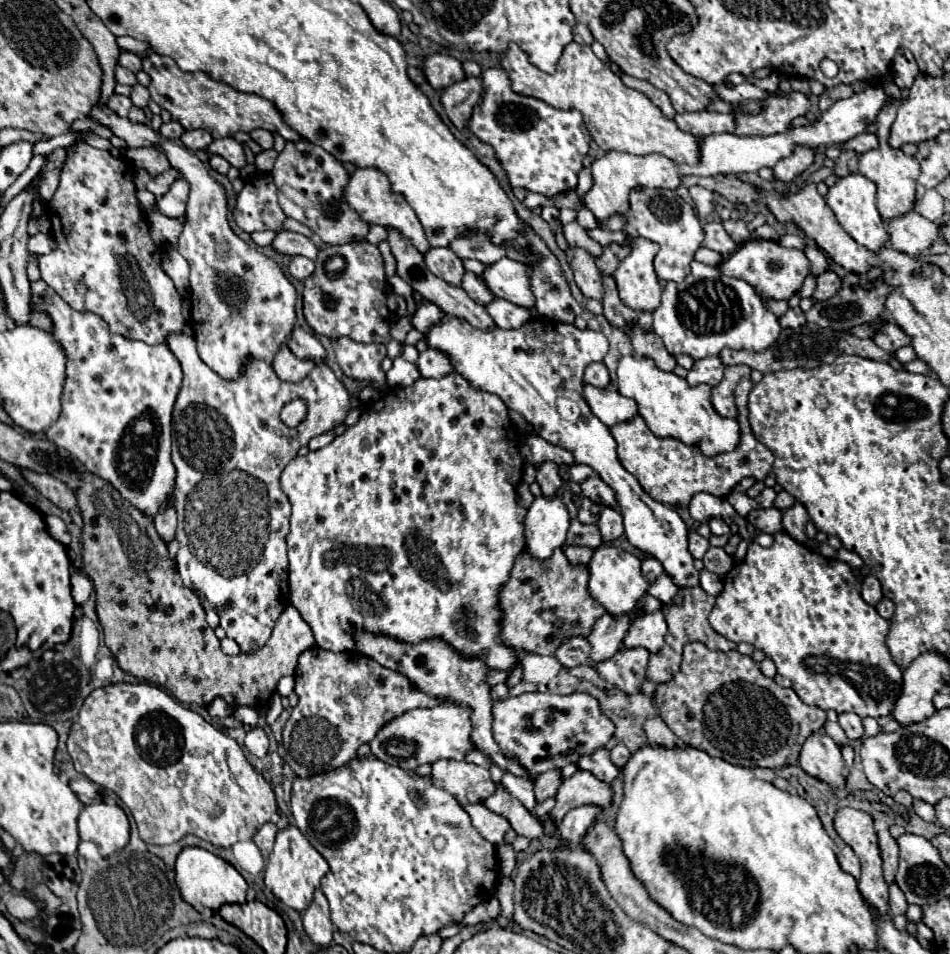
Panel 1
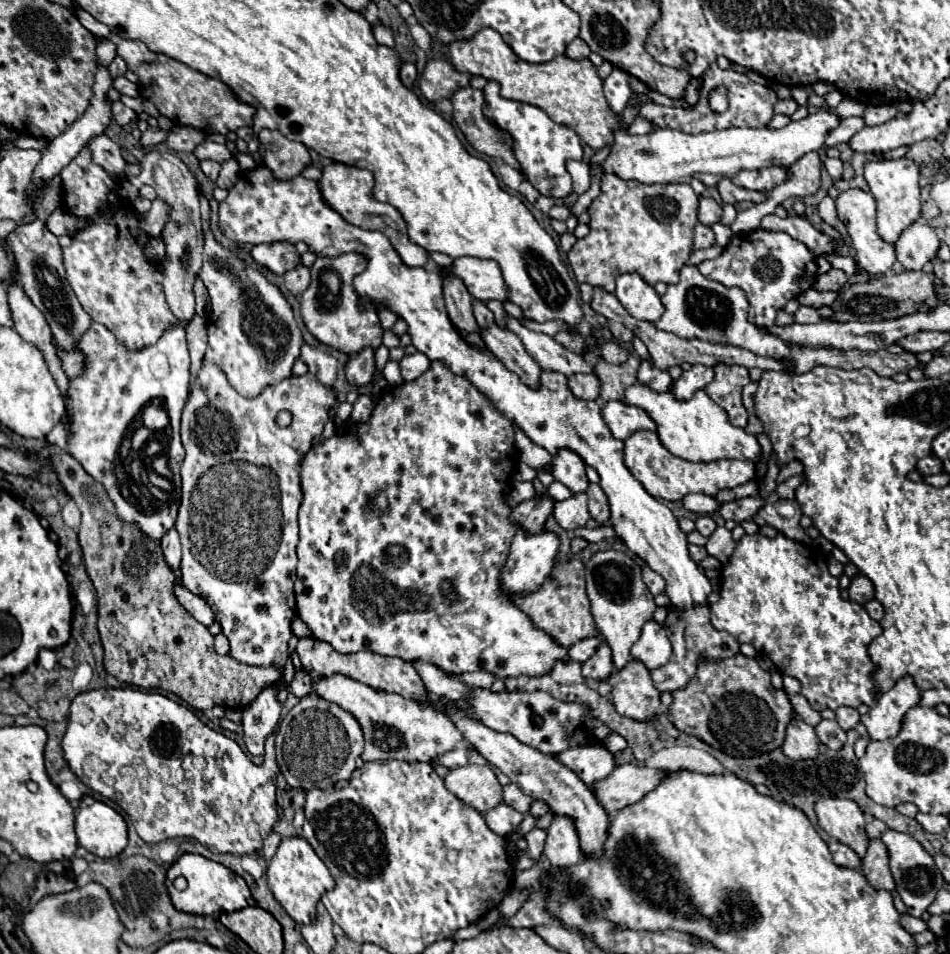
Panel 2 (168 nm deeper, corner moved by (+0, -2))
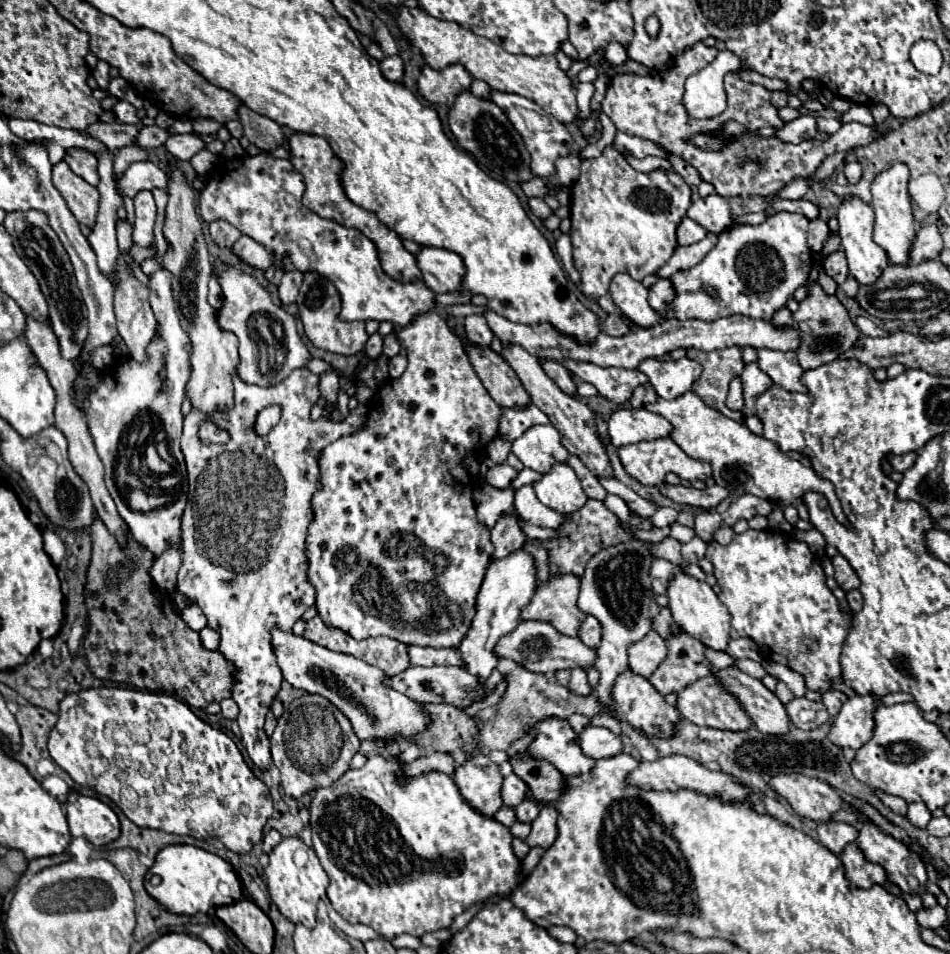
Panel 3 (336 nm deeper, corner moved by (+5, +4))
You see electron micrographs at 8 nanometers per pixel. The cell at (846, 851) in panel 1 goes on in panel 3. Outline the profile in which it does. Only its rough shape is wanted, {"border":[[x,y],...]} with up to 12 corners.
{"border":[[828,821],[818,825],[818,839],[840,855],[858,839],[858,829]]}

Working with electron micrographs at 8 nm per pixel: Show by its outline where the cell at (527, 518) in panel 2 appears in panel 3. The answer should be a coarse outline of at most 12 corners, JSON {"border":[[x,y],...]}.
{"border":[[516,511],[502,513],[492,529],[492,557],[520,549],[528,537]]}

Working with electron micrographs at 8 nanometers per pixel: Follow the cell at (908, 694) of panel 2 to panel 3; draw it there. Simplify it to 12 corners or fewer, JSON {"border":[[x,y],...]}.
{"border":[[856,695],[834,719],[830,739],[860,749],[874,735],[880,695]]}

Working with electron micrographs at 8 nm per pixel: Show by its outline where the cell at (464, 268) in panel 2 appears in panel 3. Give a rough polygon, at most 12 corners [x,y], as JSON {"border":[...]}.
{"border":[[422,247],[416,261],[434,293],[462,289],[466,265],[458,253]]}

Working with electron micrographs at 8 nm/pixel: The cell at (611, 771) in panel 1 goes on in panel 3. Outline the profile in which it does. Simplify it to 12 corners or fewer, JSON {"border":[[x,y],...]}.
{"border":[[548,719],[532,731],[528,753],[566,777],[584,775],[596,759],[582,753],[566,721]]}

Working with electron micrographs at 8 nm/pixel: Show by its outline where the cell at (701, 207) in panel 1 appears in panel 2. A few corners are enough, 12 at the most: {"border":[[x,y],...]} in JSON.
{"border":[[711,197],[699,201],[699,223],[721,221],[721,205]]}

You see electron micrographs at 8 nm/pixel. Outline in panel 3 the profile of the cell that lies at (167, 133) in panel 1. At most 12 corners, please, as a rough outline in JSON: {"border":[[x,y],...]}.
{"border":[[94,123],[94,133],[108,149],[134,145],[142,125]]}

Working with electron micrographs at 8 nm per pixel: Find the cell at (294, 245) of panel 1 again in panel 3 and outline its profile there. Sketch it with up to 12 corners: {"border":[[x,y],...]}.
{"border":[[246,237],[232,249],[242,261],[266,271],[274,265],[272,255],[264,245]]}

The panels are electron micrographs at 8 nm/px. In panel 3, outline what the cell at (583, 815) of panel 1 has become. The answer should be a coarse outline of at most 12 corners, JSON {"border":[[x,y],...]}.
{"border":[[542,807],[526,843],[548,849],[558,837],[554,807]]}

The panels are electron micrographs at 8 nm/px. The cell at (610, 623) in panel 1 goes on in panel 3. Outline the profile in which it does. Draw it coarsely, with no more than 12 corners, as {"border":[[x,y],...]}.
{"border":[[584,667],[572,669],[568,687],[578,695],[590,695]]}

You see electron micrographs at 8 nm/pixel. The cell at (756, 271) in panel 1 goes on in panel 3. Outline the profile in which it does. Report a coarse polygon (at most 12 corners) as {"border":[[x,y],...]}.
{"border":[[808,219],[732,225],[670,277],[668,317],[772,319],[806,283]]}

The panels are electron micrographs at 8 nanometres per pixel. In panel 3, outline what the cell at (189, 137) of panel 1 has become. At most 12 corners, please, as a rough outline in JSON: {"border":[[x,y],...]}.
{"border":[[158,125],[142,127],[136,145],[144,149],[164,145],[168,129]]}

